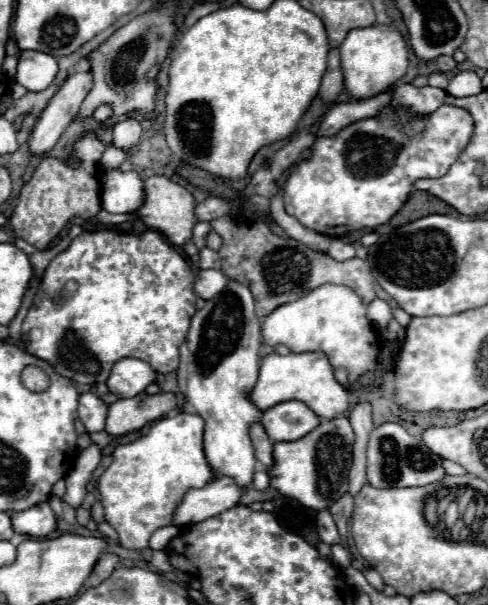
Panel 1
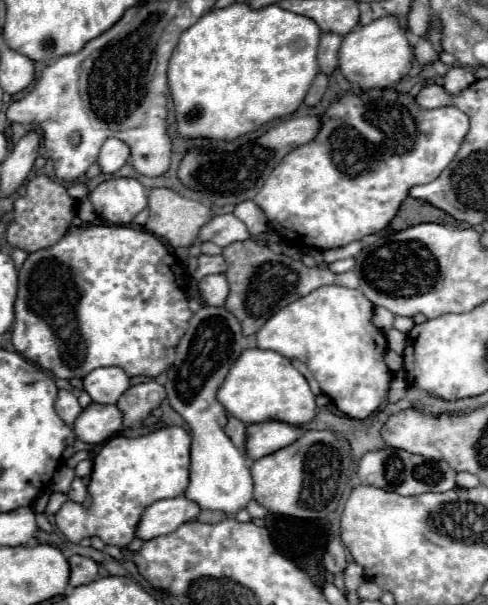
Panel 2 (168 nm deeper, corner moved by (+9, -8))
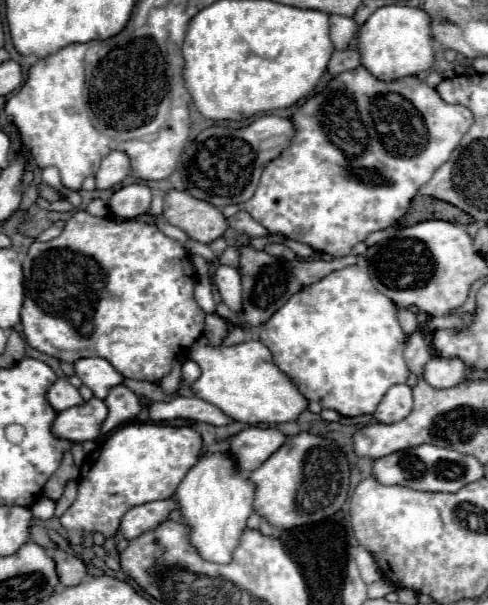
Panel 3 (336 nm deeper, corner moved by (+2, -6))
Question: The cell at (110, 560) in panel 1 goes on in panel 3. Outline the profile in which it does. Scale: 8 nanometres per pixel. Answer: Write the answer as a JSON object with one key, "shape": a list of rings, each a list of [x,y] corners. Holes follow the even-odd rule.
{"shape":[[[56,549],[54,561],[56,561],[56,571],[60,575],[62,585],[78,585],[84,579],[88,579],[86,563],[80,557],[74,557],[74,555],[68,555],[62,549]]]}

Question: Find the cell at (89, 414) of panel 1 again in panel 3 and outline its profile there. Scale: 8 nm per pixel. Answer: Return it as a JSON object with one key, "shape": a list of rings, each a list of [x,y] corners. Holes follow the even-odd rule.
{"shape":[[[58,379],[52,389],[48,389],[48,401],[56,411],[64,411],[70,409],[74,405],[82,405],[84,399],[80,397],[78,389],[74,385],[70,385],[68,379]]]}

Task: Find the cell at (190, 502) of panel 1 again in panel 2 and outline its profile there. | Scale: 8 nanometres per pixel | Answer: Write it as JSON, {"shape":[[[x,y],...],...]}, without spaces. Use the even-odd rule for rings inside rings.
{"shape":[[[183,495],[155,501],[153,505],[143,509],[135,527],[135,537],[149,541],[159,535],[167,535],[175,531],[175,527],[193,521],[199,513],[199,507],[195,507],[195,503],[187,503]]]}

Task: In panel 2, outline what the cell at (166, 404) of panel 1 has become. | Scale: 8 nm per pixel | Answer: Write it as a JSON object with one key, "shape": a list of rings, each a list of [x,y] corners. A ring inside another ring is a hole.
{"shape":[[[91,403],[85,407],[73,423],[73,433],[77,439],[89,445],[99,445],[121,431],[123,415],[115,405]]]}

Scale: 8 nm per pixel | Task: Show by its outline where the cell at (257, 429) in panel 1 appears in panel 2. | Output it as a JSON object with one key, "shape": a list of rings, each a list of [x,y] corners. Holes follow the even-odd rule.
{"shape":[[[227,415],[225,433],[235,443],[235,447],[239,447],[239,451],[245,451],[245,423],[241,423],[233,415]]]}

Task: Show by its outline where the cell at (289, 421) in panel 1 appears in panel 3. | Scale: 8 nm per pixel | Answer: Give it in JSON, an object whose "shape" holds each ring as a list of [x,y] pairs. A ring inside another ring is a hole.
{"shape":[[[246,427],[232,437],[230,453],[242,471],[254,471],[282,447],[282,441],[286,435],[274,427]]]}

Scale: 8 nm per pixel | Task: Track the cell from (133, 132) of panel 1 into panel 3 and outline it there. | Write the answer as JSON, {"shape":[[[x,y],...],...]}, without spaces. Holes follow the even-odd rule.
{"shape":[[[110,151],[96,173],[96,185],[98,189],[110,189],[124,181],[124,177],[130,171],[130,159],[124,151]]]}

